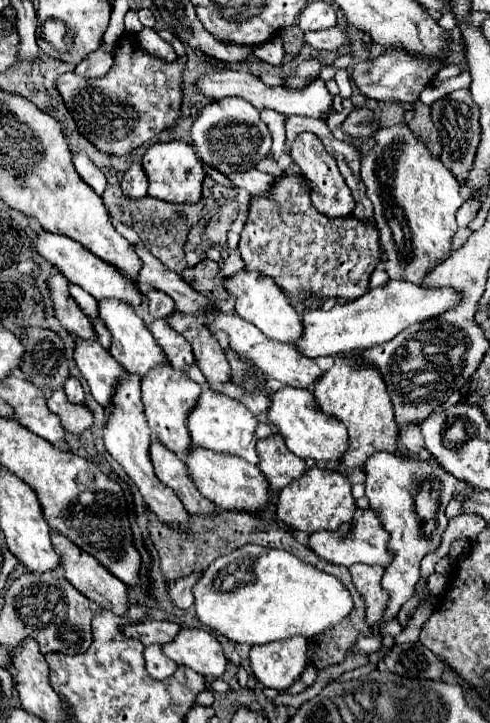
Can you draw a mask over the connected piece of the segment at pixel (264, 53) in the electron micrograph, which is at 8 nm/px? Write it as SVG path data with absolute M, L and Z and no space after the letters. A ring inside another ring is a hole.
M270 40L270 42L264 42L264 44L258 44L252 48L254 56L266 64L272 64L272 66L282 66L284 64L284 48L282 48L282 42L280 40Z

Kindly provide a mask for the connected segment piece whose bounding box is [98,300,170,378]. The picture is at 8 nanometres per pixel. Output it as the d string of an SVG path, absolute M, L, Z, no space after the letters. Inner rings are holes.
M100 300L98 306L100 306L100 318L104 320L106 328L112 332L110 352L128 372L134 372L134 374L138 374L142 378L142 376L146 376L154 368L170 366L166 354L156 344L154 336L150 334L146 324L136 316L136 312L134 312L134 308L130 304L120 302L120 300Z

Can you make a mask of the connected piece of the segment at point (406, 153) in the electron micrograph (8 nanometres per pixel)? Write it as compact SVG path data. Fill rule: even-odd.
M408 126L382 128L374 140L376 146L362 160L362 180L366 184L366 196L374 204L374 220L386 250L384 268L394 280L424 284L428 272L452 252L452 236L458 230L454 216L464 202L460 184L416 140Z

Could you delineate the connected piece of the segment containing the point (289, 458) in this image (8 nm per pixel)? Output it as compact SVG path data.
M280 432L270 434L270 438L260 438L256 444L262 472L266 472L266 478L270 480L272 490L280 490L290 480L296 480L306 472L306 462L292 454L280 436Z

